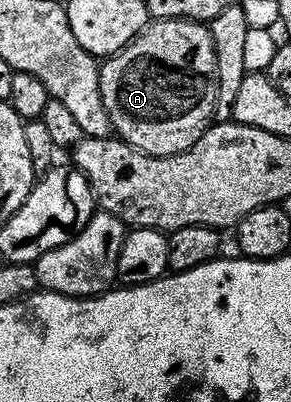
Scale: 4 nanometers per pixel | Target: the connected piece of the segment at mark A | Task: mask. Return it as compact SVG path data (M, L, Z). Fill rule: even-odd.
M155 20L148 23L147 27L135 39L129 41L121 51L114 56L106 57L99 69L99 85L101 86L101 102L105 102L105 110L109 114L112 133L126 144L132 144L150 156L172 156L178 152L189 150L197 138L212 123L215 115L215 95L217 94L217 58L213 54L213 38L210 27L198 20Z

